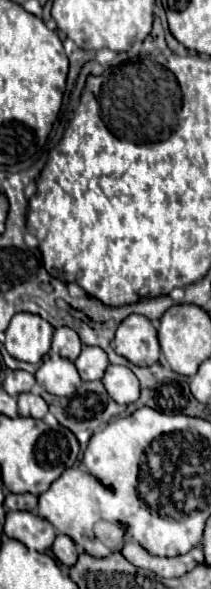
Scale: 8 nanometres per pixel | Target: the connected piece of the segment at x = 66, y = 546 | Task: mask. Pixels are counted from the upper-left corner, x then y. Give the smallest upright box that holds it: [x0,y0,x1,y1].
[51,535,77,567]

